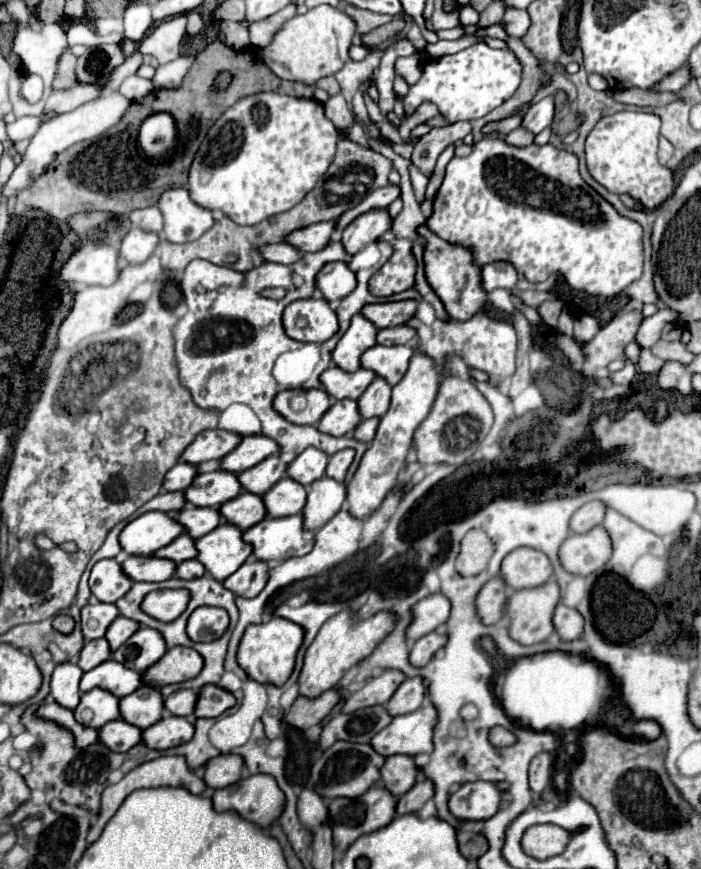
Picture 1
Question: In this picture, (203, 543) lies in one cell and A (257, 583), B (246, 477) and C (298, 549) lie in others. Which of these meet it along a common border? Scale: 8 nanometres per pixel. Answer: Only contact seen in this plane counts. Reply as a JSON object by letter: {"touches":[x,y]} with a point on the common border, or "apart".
{"A":{"touches":[236,570]},"B":"apart","C":{"touches":[247,543]}}

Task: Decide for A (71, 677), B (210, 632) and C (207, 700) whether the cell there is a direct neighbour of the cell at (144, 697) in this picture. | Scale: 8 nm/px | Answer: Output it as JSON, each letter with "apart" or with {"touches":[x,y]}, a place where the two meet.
{"A":"apart","B":"apart","C":"apart"}

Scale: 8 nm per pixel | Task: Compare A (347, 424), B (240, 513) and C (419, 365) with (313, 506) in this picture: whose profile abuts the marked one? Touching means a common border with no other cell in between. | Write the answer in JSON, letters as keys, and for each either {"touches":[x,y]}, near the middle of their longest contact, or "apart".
{"A":"apart","B":"apart","C":{"touches":[346,494]}}

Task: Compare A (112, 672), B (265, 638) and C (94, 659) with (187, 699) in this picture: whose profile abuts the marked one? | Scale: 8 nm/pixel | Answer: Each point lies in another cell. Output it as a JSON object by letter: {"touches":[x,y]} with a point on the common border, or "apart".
{"A":"apart","B":"apart","C":"apart"}

